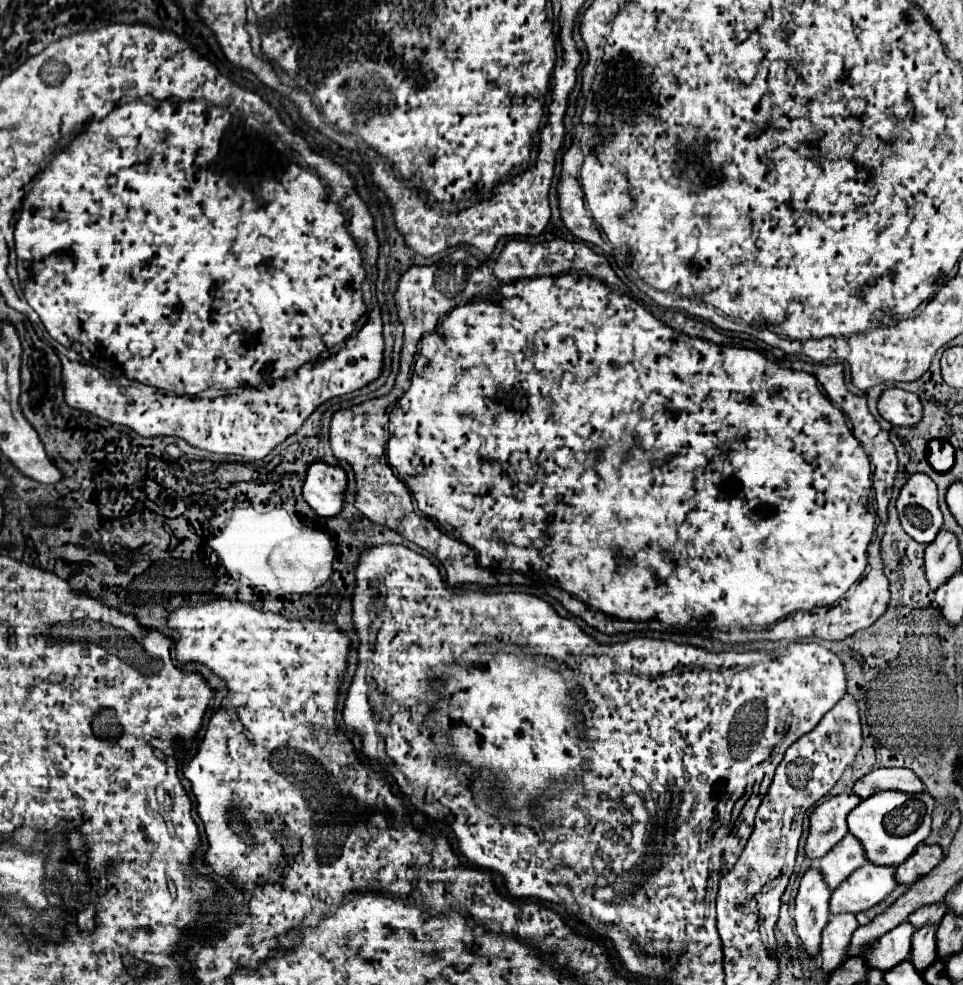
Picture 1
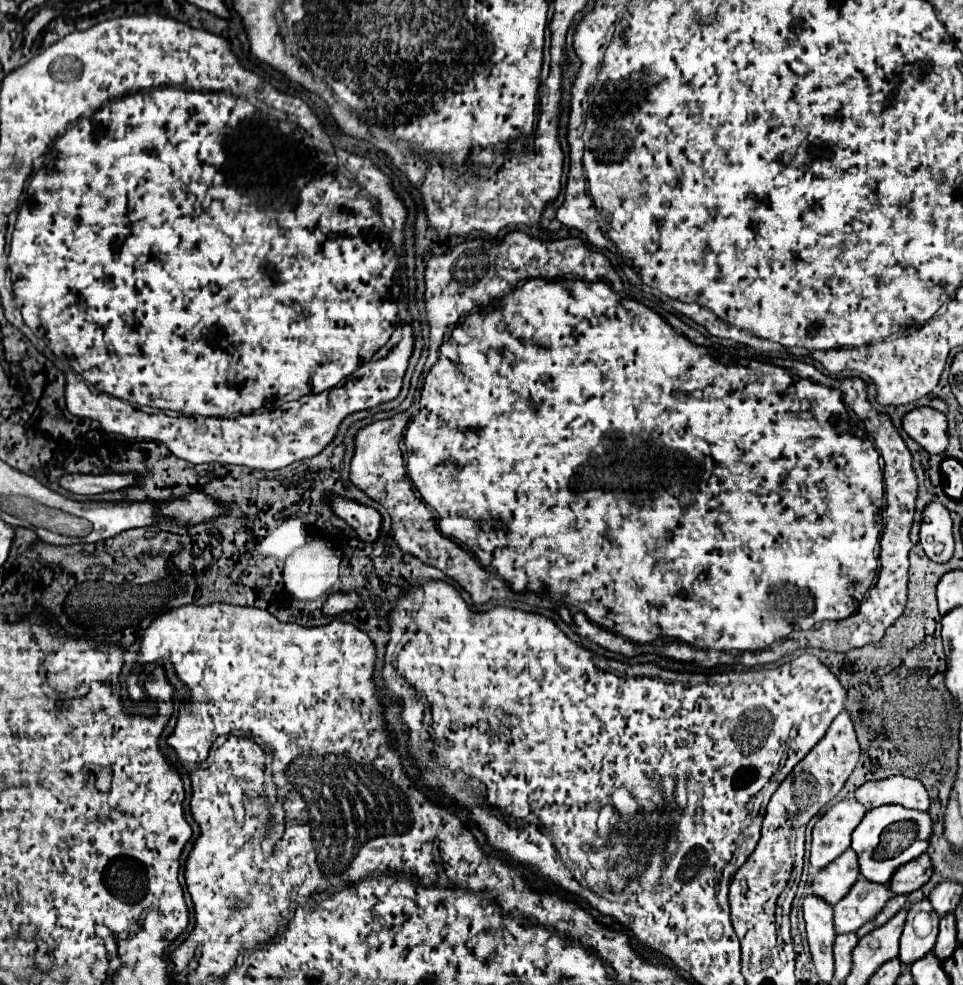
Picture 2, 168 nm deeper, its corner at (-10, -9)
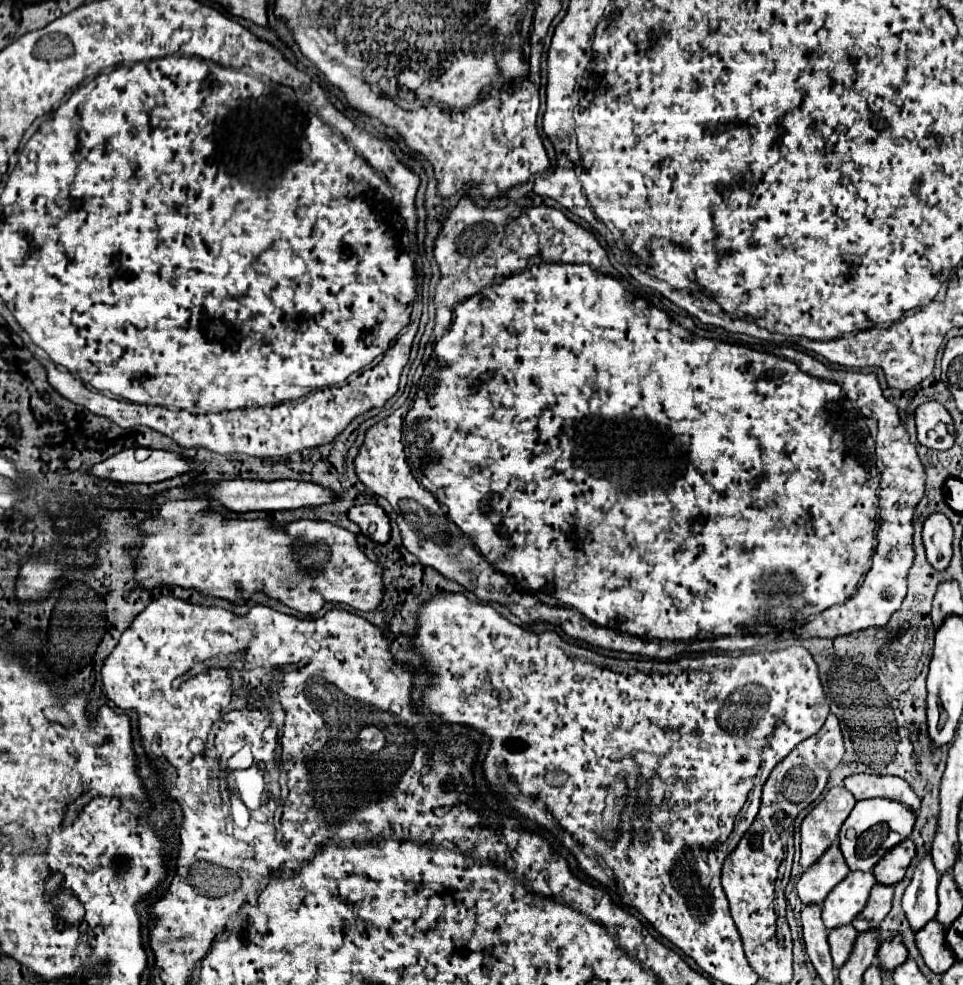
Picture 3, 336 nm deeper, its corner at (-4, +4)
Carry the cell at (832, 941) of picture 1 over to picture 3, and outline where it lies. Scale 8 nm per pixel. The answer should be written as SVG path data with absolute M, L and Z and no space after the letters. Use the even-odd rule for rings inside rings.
M841 925L841 927L829 931L827 941L829 941L829 947L831 947L835 969L841 969L843 963L849 959L857 935L859 933L857 933L857 929L853 925Z

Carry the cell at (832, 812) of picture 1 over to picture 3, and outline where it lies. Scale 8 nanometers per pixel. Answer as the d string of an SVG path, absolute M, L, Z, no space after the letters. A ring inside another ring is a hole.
M833 787L819 805L801 823L801 859L803 869L811 867L835 841L839 829L855 805L845 787Z

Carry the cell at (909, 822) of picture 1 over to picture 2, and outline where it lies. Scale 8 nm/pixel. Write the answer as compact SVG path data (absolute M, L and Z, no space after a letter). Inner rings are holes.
M887 804L883 808L875 808L865 814L861 824L853 832L851 848L859 856L861 874L871 882L887 884L899 866L915 860L929 848L931 836L933 836L933 820L929 812Z

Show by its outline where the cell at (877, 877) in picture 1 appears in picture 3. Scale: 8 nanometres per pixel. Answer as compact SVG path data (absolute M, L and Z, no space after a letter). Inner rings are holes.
M851 871L823 901L823 923L827 929L835 929L851 923L859 911L863 911L869 891L875 885L873 873Z

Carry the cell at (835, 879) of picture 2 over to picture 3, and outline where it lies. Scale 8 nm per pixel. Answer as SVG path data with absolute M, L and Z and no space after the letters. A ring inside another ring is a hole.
M833 843L825 855L809 867L801 879L797 881L797 893L803 905L821 905L829 891L845 879L849 869L845 867L845 859L839 851L839 845Z

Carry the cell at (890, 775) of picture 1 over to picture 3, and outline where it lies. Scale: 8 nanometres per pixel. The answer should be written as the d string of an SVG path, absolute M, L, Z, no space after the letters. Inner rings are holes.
M851 775L845 779L845 787L853 793L855 799L885 797L907 805L911 811L919 809L919 799L913 789L895 777L877 777L877 775Z

